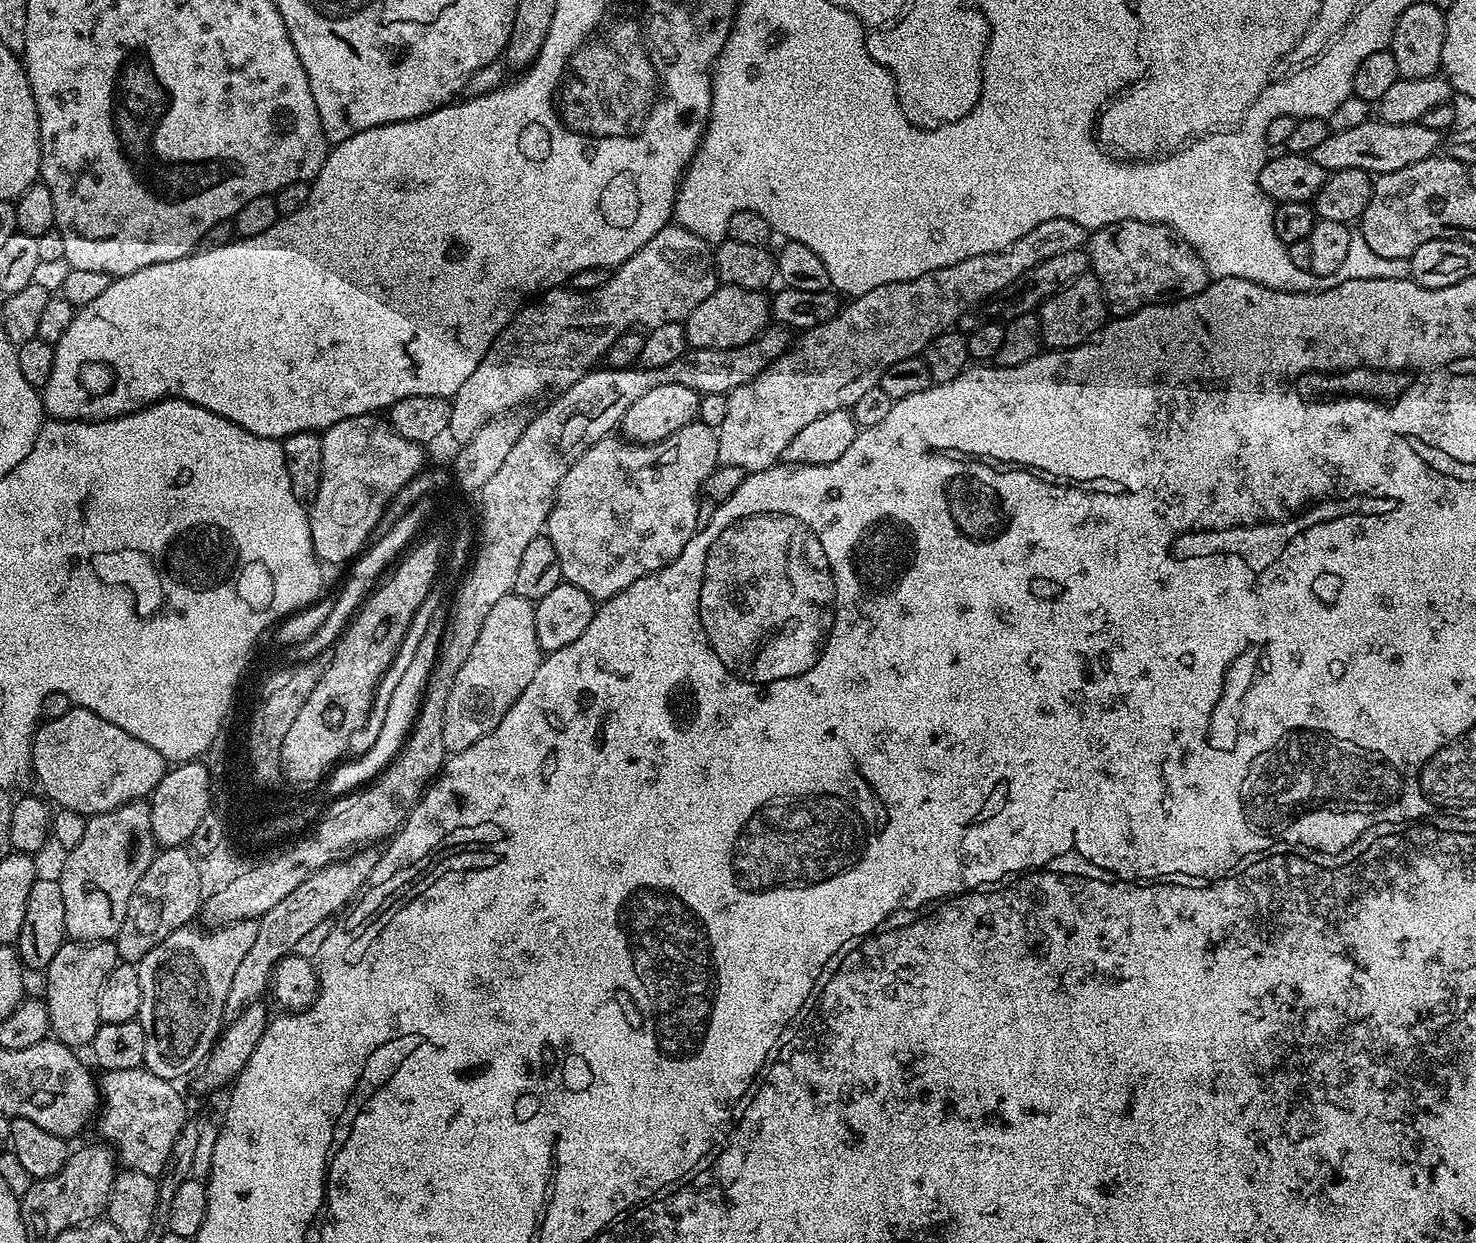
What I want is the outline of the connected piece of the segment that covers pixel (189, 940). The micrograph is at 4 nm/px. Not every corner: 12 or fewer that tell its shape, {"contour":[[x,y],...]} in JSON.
{"contour":[[176,929],[136,964],[143,1067],[207,1061],[244,948]]}

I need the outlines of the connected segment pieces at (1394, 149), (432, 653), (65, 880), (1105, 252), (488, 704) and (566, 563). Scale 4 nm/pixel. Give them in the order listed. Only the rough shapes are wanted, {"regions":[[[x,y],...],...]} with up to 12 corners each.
{"regions":[[[1369,118],[1310,154],[1325,173],[1387,174],[1437,155],[1430,126]],[[434,608],[413,661],[390,697],[374,746],[339,763],[331,795],[373,781],[403,747],[448,621]],[[147,799],[88,817],[58,873],[65,930],[115,941],[158,853]],[[1166,224],[1089,235],[1091,275],[1117,317],[1210,283]],[[533,601],[486,614],[442,722],[445,753],[475,708],[479,735],[502,722],[542,659]],[[717,429],[603,436],[546,535],[603,602],[698,531]]]}

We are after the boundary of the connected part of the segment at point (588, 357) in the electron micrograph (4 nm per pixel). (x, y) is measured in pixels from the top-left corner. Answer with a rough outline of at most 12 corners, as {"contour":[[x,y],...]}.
{"contour":[[670,222],[593,292],[550,288],[462,382],[448,432],[557,384],[622,334],[687,321],[713,249]]}

